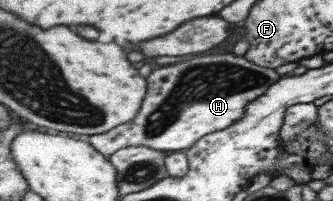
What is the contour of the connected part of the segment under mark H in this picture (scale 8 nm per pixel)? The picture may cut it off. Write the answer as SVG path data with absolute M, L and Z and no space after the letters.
M233 53L200 56L166 66L148 76L148 95L131 123L86 137L86 140L107 157L126 147L185 152L206 135L226 130L242 120L248 104L264 95L279 76L274 69L258 66Z

